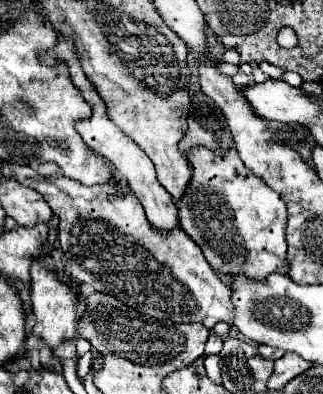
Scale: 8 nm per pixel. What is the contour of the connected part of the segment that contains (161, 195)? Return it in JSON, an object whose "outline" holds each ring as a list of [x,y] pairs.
{"outline":[[[58,36],[56,48],[54,48],[50,54],[46,54],[42,60],[44,60],[46,64],[54,64],[54,62],[62,62],[62,60],[64,60],[66,64],[70,64],[70,76],[72,76],[72,80],[74,80],[74,86],[82,90],[84,98],[86,98],[86,100],[92,104],[92,108],[94,108],[92,118],[90,118],[88,122],[80,122],[80,124],[76,126],[76,130],[80,132],[80,136],[84,138],[84,142],[86,142],[92,150],[96,150],[98,154],[102,154],[104,158],[108,158],[108,160],[112,162],[112,166],[114,166],[114,170],[116,170],[116,176],[118,176],[120,180],[126,180],[126,184],[130,186],[130,190],[136,194],[136,198],[138,198],[140,204],[144,206],[146,218],[150,220],[150,224],[152,224],[154,228],[158,228],[160,232],[164,232],[164,230],[166,230],[166,232],[168,232],[168,230],[170,230],[170,232],[176,230],[176,228],[178,228],[178,212],[176,212],[178,208],[176,208],[172,196],[166,192],[166,188],[162,188],[162,184],[156,180],[156,172],[154,172],[152,160],[150,160],[126,134],[122,134],[120,128],[116,128],[116,126],[112,124],[112,120],[110,120],[108,114],[106,114],[106,106],[104,106],[102,98],[98,96],[96,90],[92,90],[92,86],[90,86],[90,82],[88,82],[84,70],[80,68],[78,58],[76,58],[76,52],[74,52],[70,40],[64,40],[62,36]]]}

